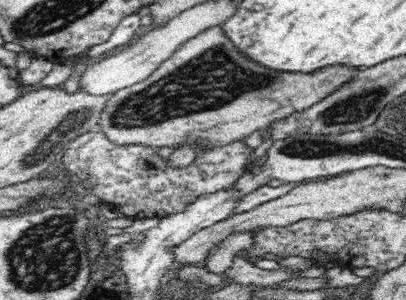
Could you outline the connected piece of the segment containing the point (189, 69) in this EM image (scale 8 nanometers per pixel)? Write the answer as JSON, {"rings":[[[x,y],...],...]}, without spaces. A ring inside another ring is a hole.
{"rings":[[[214,26],[185,42],[143,82],[116,91],[101,113],[98,129],[115,144],[161,146],[169,152],[200,140],[199,146],[205,145],[205,149],[219,148],[235,140],[244,140],[251,132],[261,132],[274,121],[321,102],[360,70],[361,66],[350,64],[331,64],[313,72],[275,70],[247,58],[227,38],[222,26]]]}

